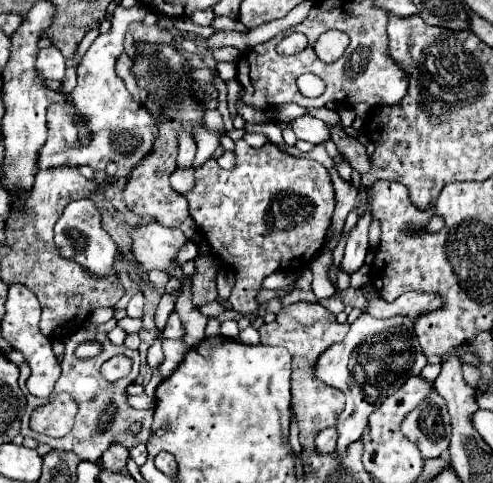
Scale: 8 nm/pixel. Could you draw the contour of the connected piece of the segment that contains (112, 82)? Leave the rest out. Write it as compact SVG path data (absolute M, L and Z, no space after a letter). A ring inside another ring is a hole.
M135 3L131 9L123 9L119 5L111 17L111 31L101 33L91 43L81 65L77 67L77 87L69 93L69 99L65 99L59 105L51 105L49 109L47 117L49 139L39 153L39 169L51 169L59 165L71 165L71 167L89 165L95 171L103 171L111 161L117 165L125 165L125 159L131 159L129 161L131 163L129 173L131 173L133 165L139 165L139 161L143 161L143 157L151 153L151 147L155 143L157 123L153 115L131 97L125 83L115 73L115 63L125 51L123 41L127 27L133 21L143 21L147 11L149 11L147 5L143 3ZM77 117L83 117L89 127L91 135L89 145L83 145L79 141Z

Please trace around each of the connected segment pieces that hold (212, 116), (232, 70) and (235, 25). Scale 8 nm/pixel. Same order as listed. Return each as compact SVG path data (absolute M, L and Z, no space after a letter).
M207 109L207 111L203 113L203 121L205 121L205 125L209 125L209 127L223 129L223 119L221 119L221 115L219 115L217 109L213 109L213 111Z
M228 62L216 63L216 71L223 81L229 81L236 77L236 65Z
M219 15L213 17L211 27L213 27L215 31L247 31L247 27L245 27L241 21L231 19L231 17L219 17Z

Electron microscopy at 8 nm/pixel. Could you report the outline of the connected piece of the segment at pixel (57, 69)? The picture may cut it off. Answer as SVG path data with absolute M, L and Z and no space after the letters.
M45 47L45 49L39 49L35 67L39 69L39 73L45 79L57 79L59 81L65 75L65 57L61 55L59 49Z

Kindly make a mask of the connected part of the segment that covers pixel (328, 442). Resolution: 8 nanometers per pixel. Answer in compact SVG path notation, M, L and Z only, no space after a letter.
M327 427L317 435L317 451L319 453L333 453L337 445L337 429Z

